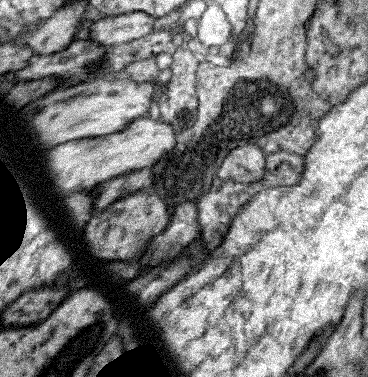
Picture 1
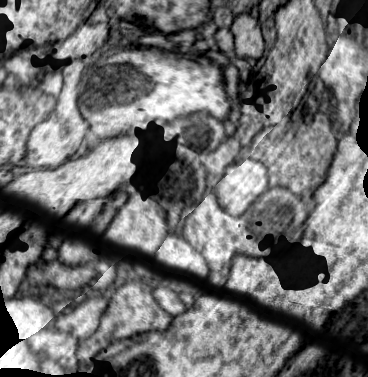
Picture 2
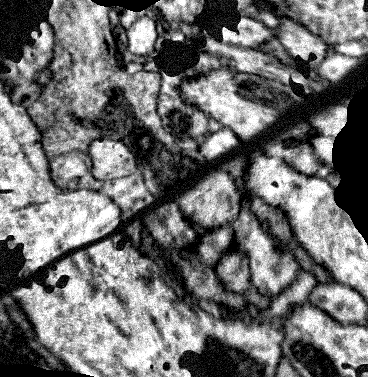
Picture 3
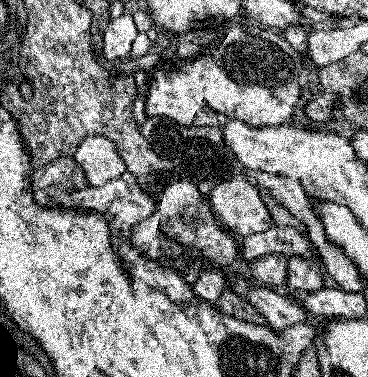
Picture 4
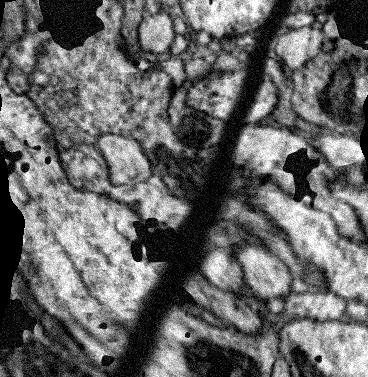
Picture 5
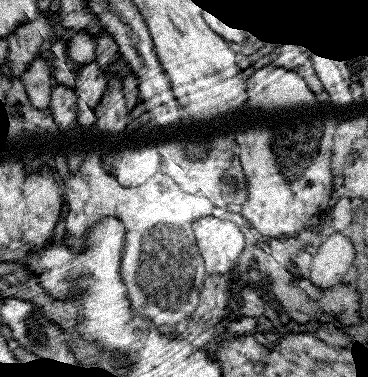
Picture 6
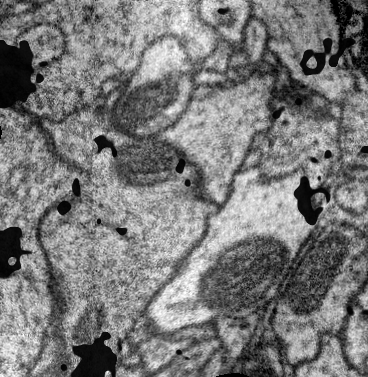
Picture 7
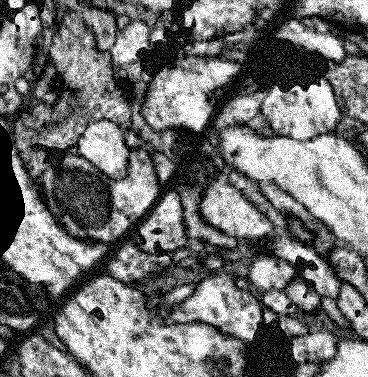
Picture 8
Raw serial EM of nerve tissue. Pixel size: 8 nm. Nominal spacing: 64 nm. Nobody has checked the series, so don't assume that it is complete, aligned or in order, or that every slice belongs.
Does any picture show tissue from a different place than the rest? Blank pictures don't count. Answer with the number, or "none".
7

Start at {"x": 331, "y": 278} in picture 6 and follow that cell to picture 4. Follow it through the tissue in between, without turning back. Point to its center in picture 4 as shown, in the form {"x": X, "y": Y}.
{"x": 120, "y": 34}

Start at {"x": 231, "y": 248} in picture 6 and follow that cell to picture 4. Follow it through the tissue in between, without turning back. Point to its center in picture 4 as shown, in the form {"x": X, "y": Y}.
{"x": 98, "y": 154}

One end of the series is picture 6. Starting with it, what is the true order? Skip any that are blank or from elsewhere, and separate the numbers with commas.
6, 8, 2, 4, 5, 3, 1

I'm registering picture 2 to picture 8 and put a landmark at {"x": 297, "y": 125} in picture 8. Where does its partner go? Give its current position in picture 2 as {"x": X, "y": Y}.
{"x": 59, "y": 160}

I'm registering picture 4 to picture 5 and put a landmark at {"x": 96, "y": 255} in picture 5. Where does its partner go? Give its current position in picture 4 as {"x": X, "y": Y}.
{"x": 53, "y": 261}

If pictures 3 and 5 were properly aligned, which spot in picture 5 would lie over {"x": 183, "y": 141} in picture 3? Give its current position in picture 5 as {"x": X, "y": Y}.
{"x": 201, "y": 144}

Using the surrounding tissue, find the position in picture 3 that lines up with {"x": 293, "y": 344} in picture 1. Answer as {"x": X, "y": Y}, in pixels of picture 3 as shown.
{"x": 33, "y": 311}

